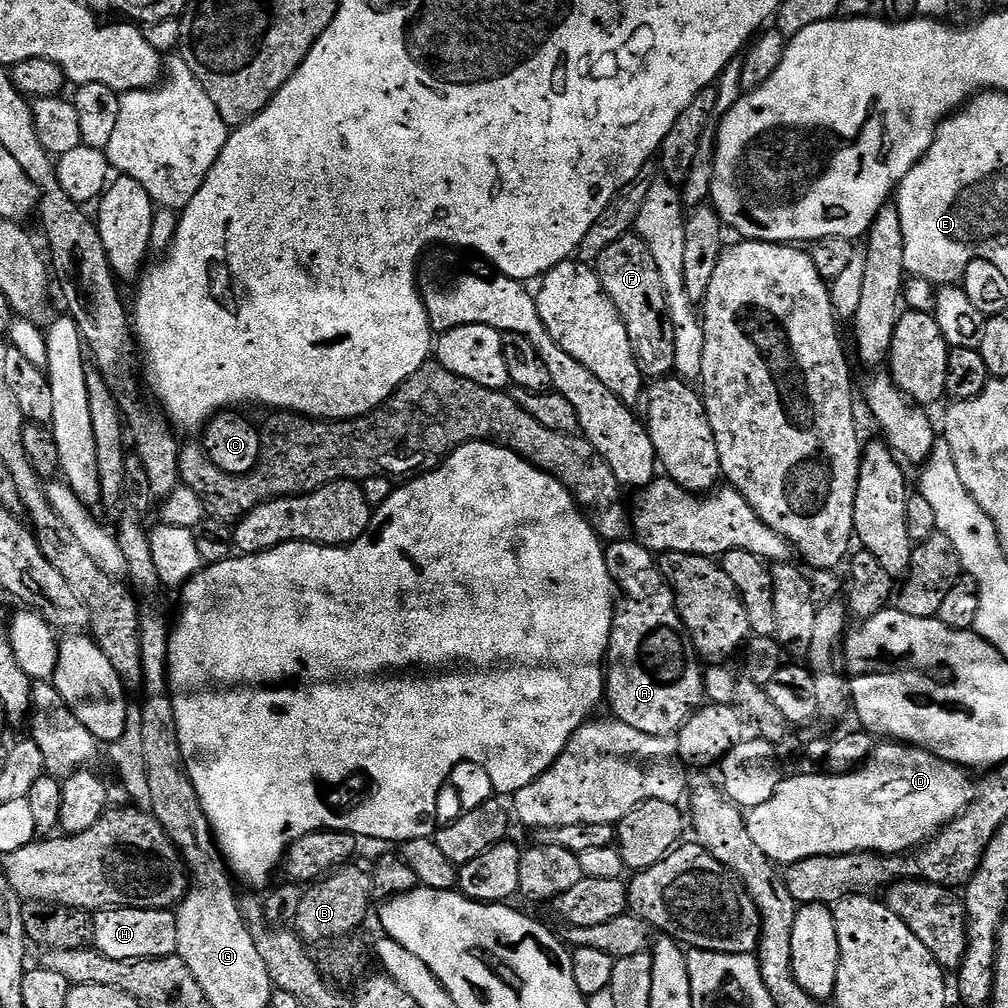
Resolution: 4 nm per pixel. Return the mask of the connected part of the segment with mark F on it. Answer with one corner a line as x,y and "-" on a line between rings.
635,234
618,238
610,242
606,250
602,250
602,254
594,262
594,267
600,275
606,294
624,319
626,334
630,334
632,349
645,377
663,378
669,375
676,367
676,328
668,316
666,290
662,286
662,278
654,262
654,254
650,254
646,242
642,242
642,238

